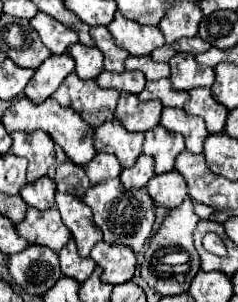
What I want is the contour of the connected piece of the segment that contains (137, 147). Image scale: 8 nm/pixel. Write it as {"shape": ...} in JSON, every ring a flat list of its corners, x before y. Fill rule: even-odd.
{"shape":[[117,119,105,121,99,129,95,129,95,149,117,155,123,167,131,167,137,161,141,155,141,145,143,133,131,133,123,129]]}

